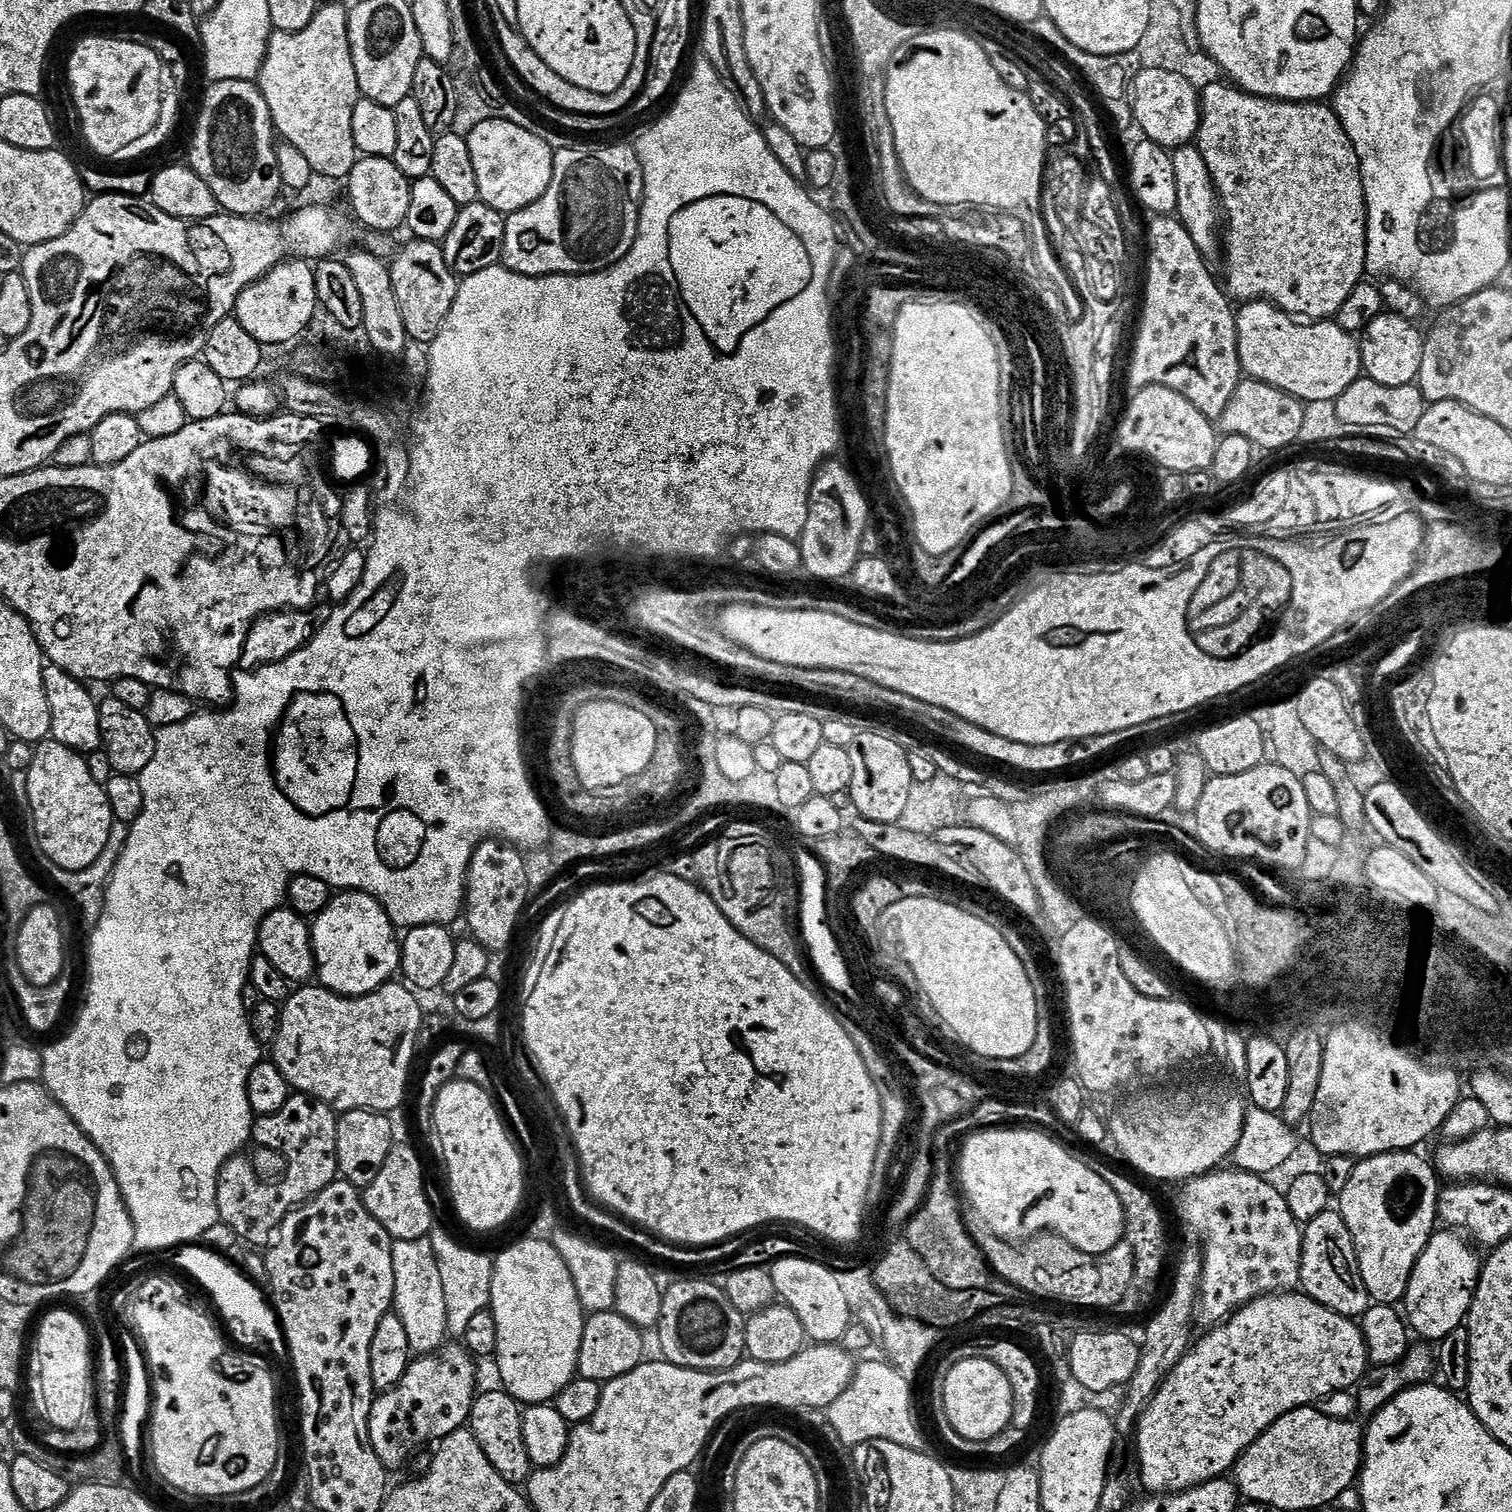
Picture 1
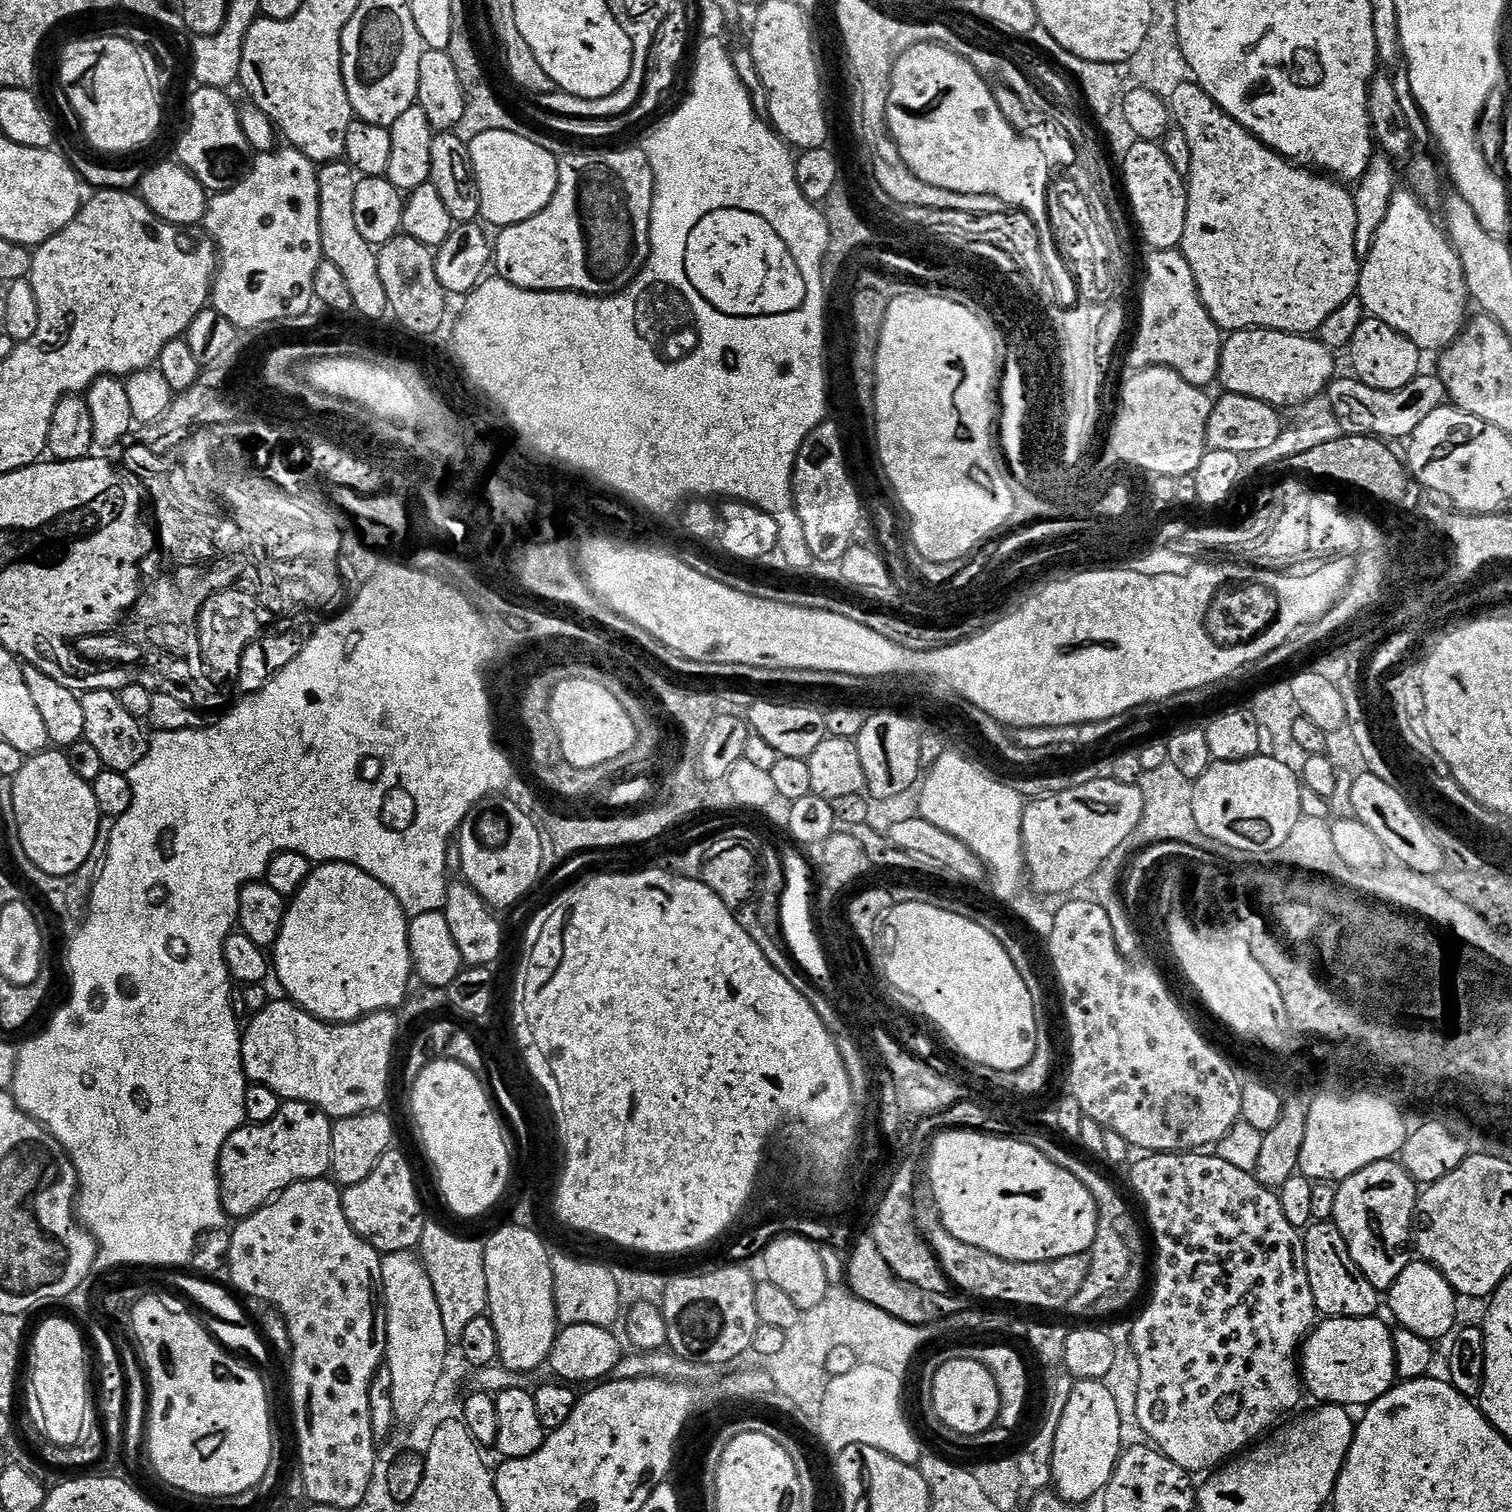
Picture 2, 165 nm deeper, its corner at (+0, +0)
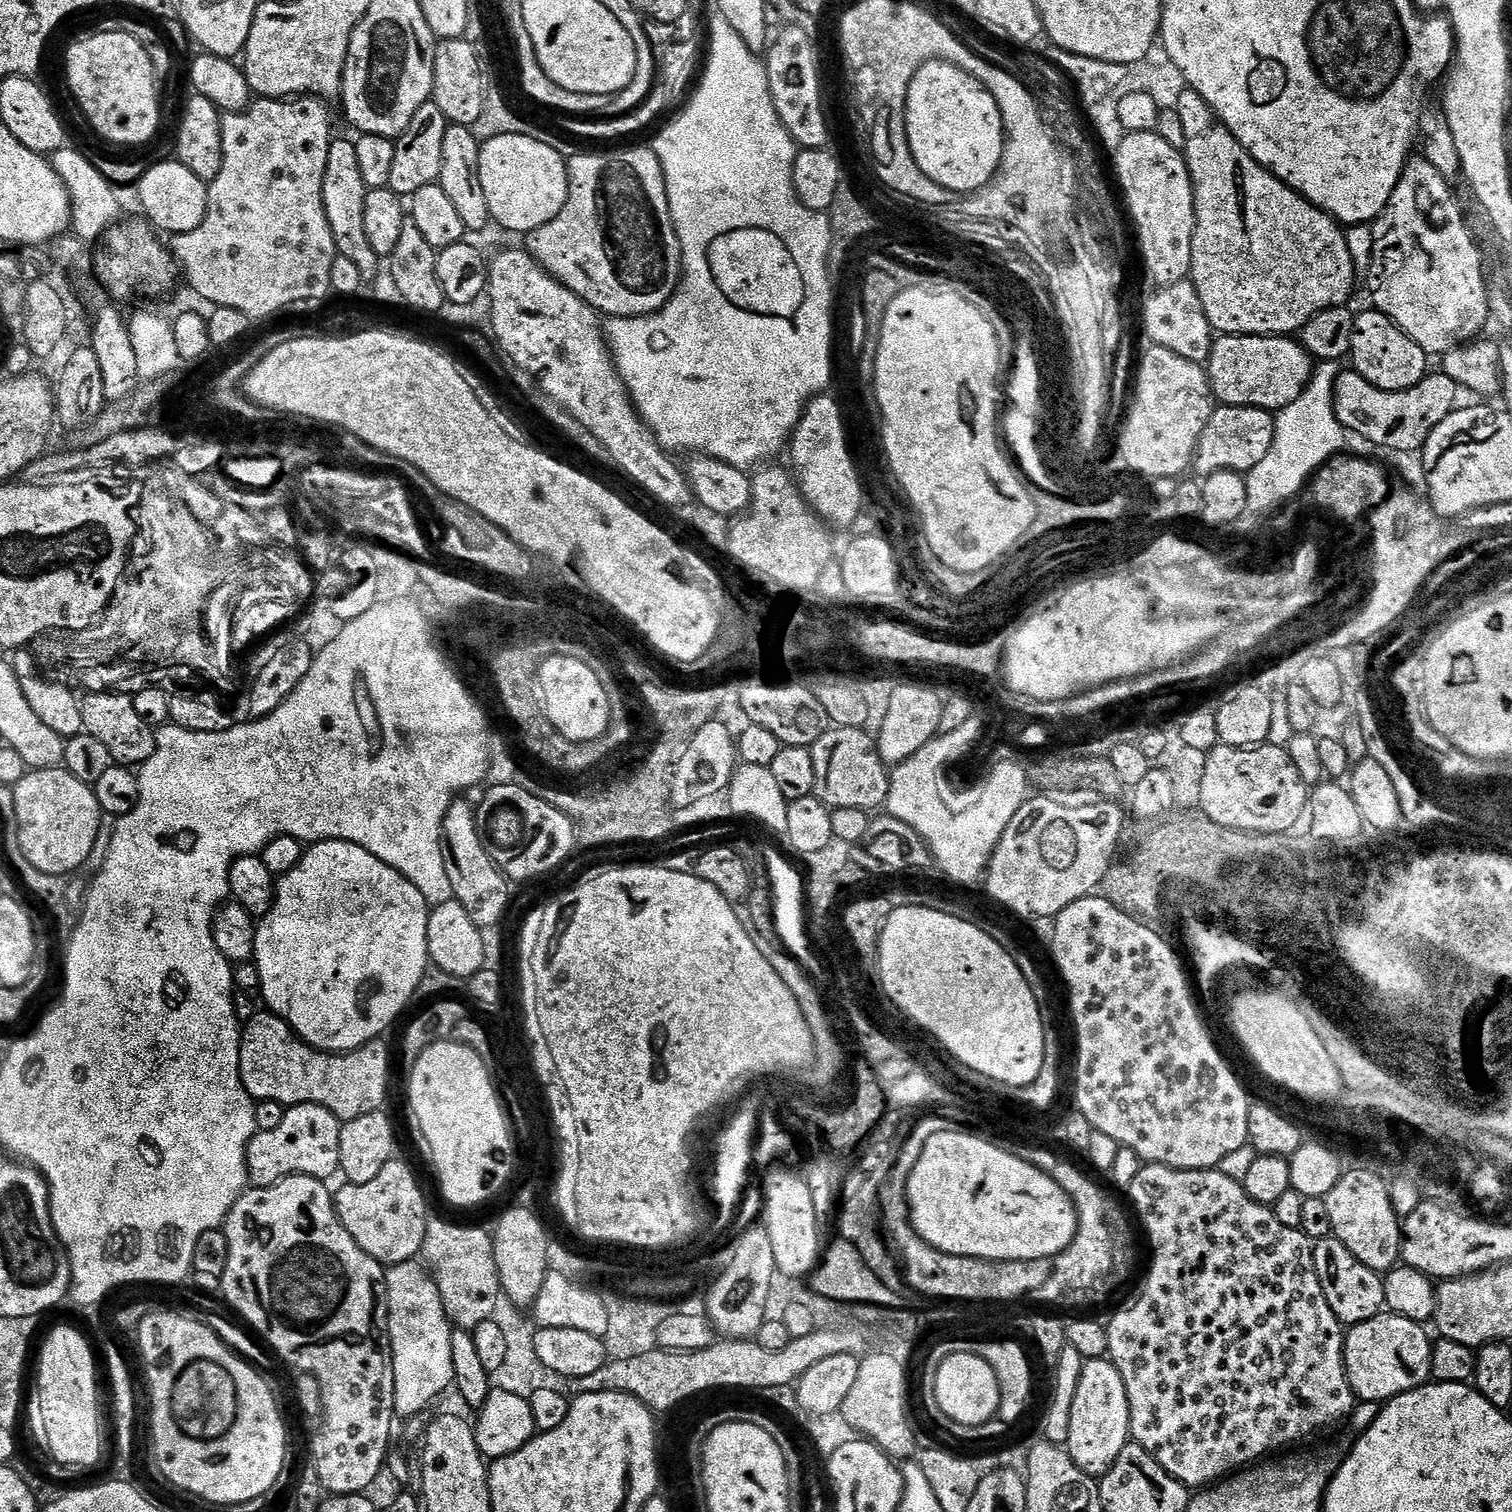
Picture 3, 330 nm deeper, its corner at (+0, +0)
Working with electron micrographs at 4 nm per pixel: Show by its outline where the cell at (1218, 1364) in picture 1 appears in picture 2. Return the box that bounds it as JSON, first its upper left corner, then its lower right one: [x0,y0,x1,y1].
[1302,1316,1398,1406]

